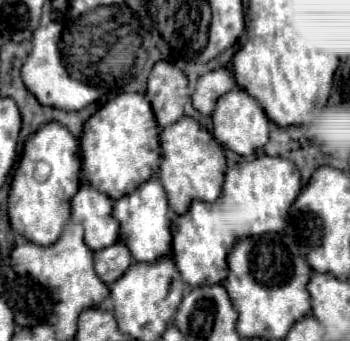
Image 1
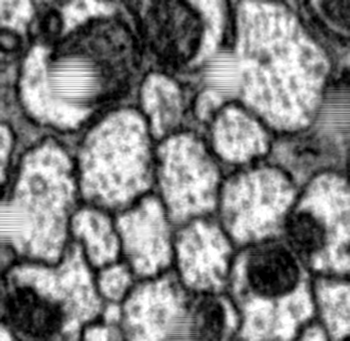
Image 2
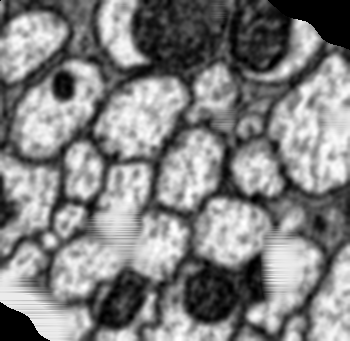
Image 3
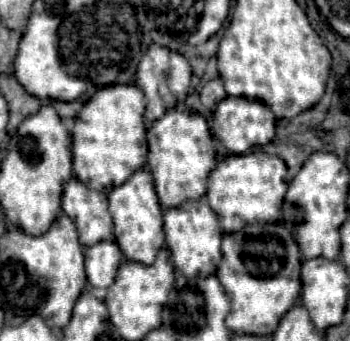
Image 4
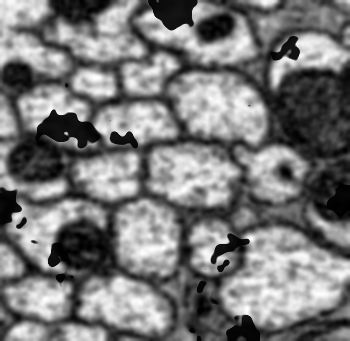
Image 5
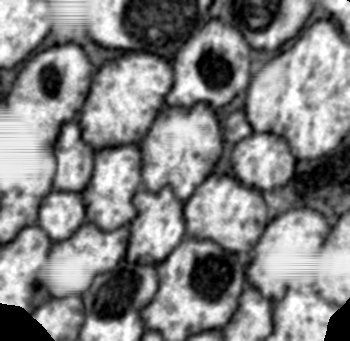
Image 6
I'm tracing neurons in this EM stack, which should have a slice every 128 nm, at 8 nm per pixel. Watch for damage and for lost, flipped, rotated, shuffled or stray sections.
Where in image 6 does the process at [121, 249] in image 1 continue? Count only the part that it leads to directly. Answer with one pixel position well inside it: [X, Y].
[62, 214]

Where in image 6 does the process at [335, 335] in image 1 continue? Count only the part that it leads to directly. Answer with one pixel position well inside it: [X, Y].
[251, 324]

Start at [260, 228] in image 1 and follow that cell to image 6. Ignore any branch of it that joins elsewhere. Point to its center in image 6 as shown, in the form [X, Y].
[234, 216]

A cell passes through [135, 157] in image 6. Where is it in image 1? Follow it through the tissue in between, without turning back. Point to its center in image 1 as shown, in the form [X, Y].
[145, 220]

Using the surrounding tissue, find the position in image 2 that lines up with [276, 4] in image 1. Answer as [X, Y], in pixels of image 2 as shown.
[267, 14]

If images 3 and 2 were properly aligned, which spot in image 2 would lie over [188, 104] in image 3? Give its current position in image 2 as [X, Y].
[145, 121]

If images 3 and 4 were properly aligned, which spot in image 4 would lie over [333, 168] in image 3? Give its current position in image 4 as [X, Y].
[305, 85]

